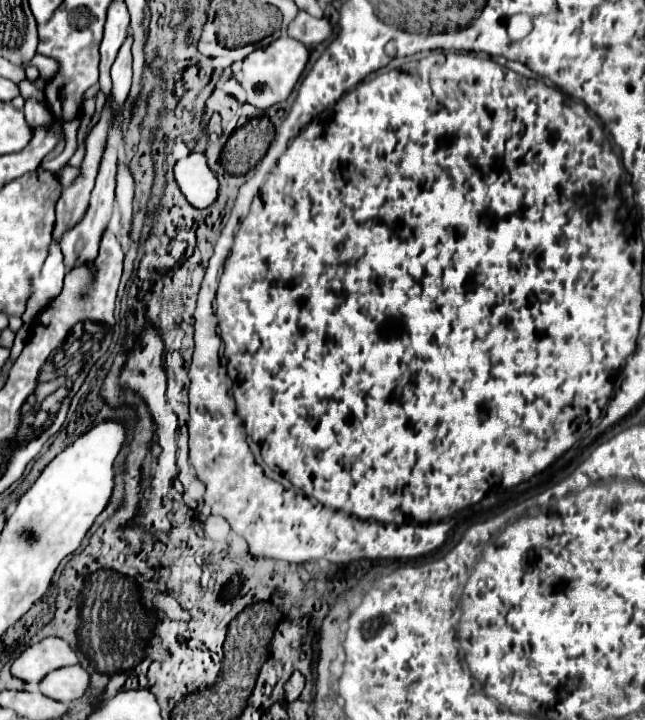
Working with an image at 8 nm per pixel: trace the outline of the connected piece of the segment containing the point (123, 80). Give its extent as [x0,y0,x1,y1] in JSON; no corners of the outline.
[112,33,132,105]

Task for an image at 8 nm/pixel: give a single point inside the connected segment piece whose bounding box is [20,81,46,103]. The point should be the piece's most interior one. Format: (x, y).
(27, 90)

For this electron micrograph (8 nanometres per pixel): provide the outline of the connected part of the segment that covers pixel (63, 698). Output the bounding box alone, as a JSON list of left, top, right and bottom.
[40,665,90,703]

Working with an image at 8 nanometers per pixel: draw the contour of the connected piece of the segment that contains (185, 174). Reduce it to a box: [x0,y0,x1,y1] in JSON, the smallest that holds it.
[174,151,218,209]

